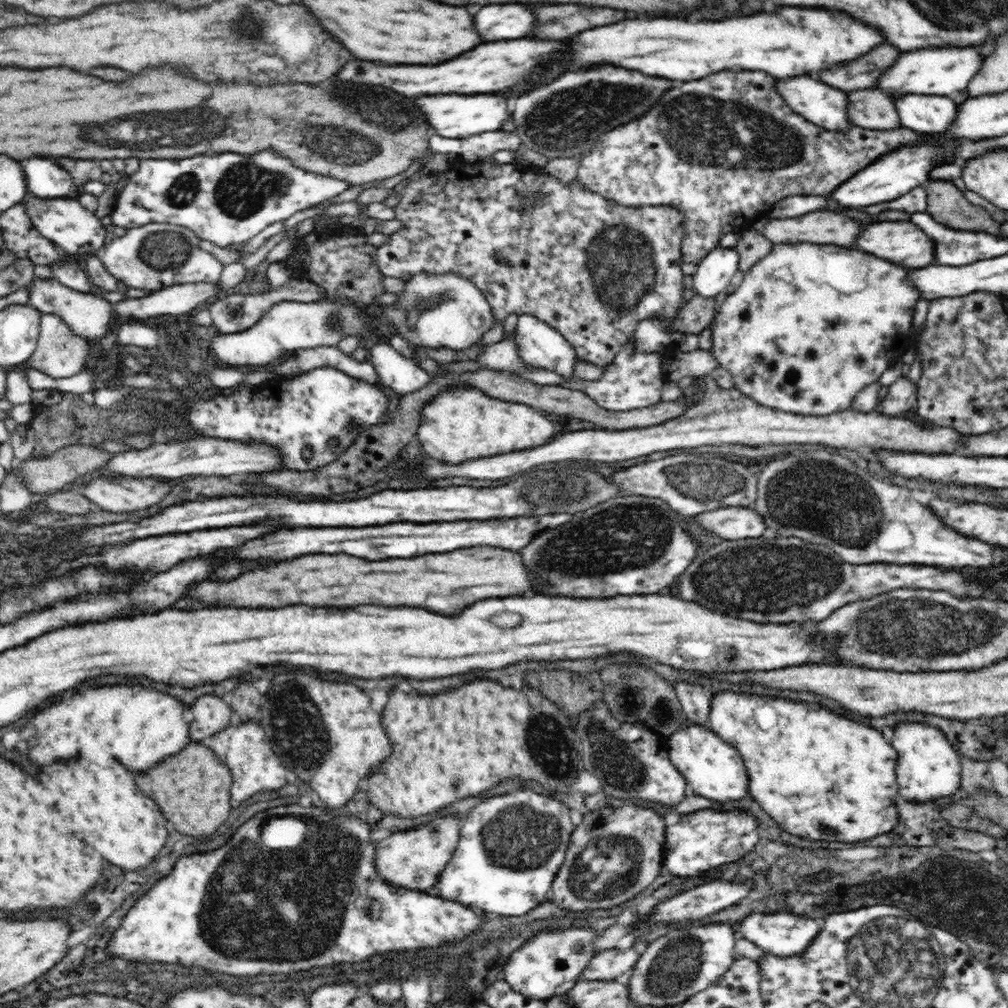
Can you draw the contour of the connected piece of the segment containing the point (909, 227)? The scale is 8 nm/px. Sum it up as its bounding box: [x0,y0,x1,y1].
[858,222,934,269]

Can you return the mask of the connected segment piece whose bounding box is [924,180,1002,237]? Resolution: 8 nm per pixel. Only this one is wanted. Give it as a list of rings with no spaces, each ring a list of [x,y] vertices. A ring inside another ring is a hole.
[[[929,180],[924,187],[928,199],[926,212],[930,213],[936,222],[953,229],[982,231],[995,237],[1001,237],[998,235],[998,228],[1002,223],[992,219],[990,213],[984,208],[976,205],[972,206],[968,201],[965,201],[962,192],[953,183],[943,182],[942,180]]]

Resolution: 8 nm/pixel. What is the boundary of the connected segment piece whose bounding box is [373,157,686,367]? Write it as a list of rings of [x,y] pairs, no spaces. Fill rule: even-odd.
[[[492,157],[483,158],[476,164],[460,164],[458,170],[434,172],[417,181],[410,182],[400,192],[400,202],[393,207],[395,219],[401,222],[398,232],[389,235],[385,243],[377,246],[373,256],[373,264],[384,277],[392,277],[407,281],[418,273],[430,273],[439,275],[445,272],[454,272],[462,277],[474,281],[476,287],[484,293],[486,301],[490,303],[494,322],[503,322],[509,314],[532,315],[555,328],[575,350],[576,357],[582,361],[591,362],[598,366],[606,367],[622,350],[622,347],[633,336],[637,323],[648,317],[660,319],[673,319],[680,310],[682,293],[684,288],[684,274],[680,269],[683,262],[681,244],[684,236],[683,214],[679,208],[673,206],[644,206],[640,208],[626,208],[614,201],[606,200],[598,193],[586,189],[582,182],[574,180],[572,184],[563,184],[552,176],[545,179],[545,174],[537,173],[537,168],[532,166],[514,164],[498,164],[492,161]],[[539,192],[545,196],[536,206],[530,201],[522,199],[530,193]]]

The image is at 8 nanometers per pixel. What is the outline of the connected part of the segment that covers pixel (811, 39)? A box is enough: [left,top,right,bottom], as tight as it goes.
[560,6,884,82]

